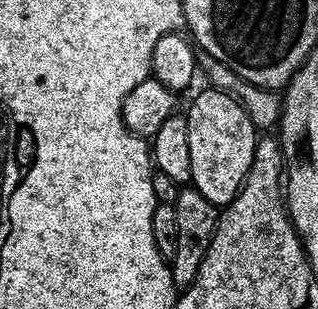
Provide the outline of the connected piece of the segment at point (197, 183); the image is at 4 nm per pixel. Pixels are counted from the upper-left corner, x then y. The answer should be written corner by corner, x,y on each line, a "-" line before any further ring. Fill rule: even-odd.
217,88
209,89
200,91
191,100
190,110
185,111
188,152
192,156
190,182
212,205
225,208
241,190
250,166
256,161
256,124
233,93

